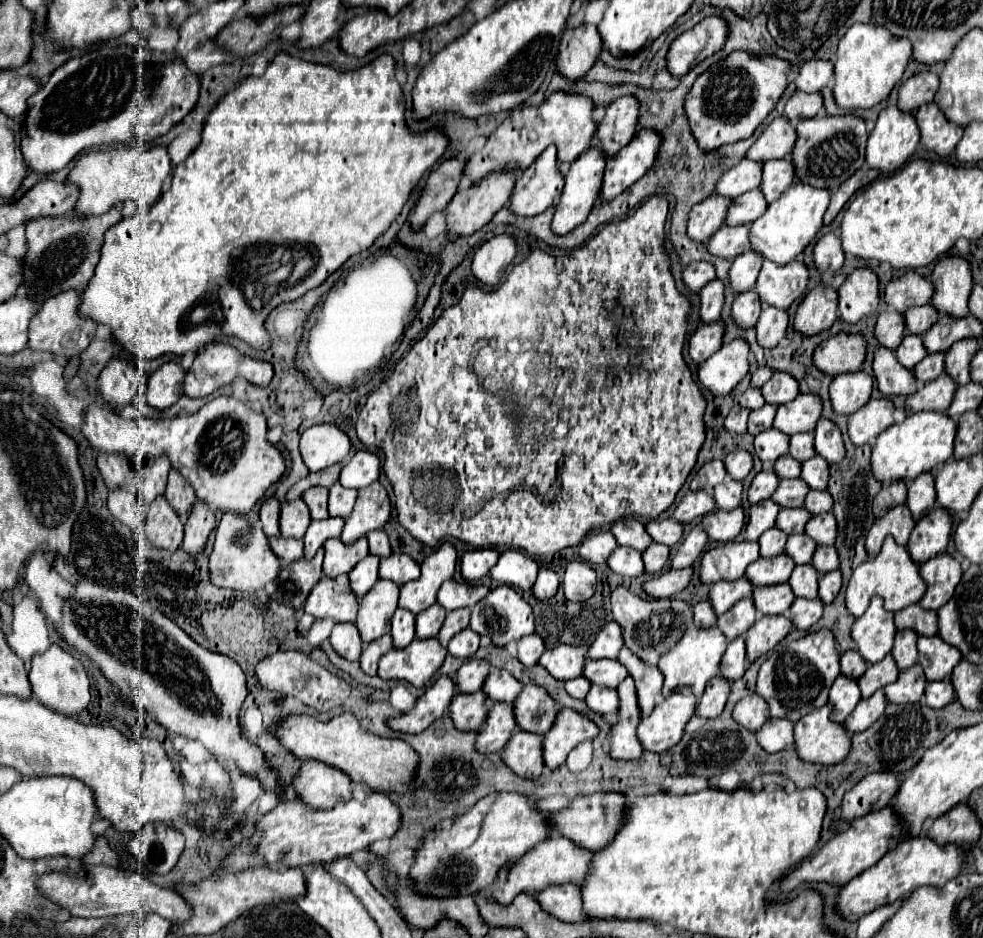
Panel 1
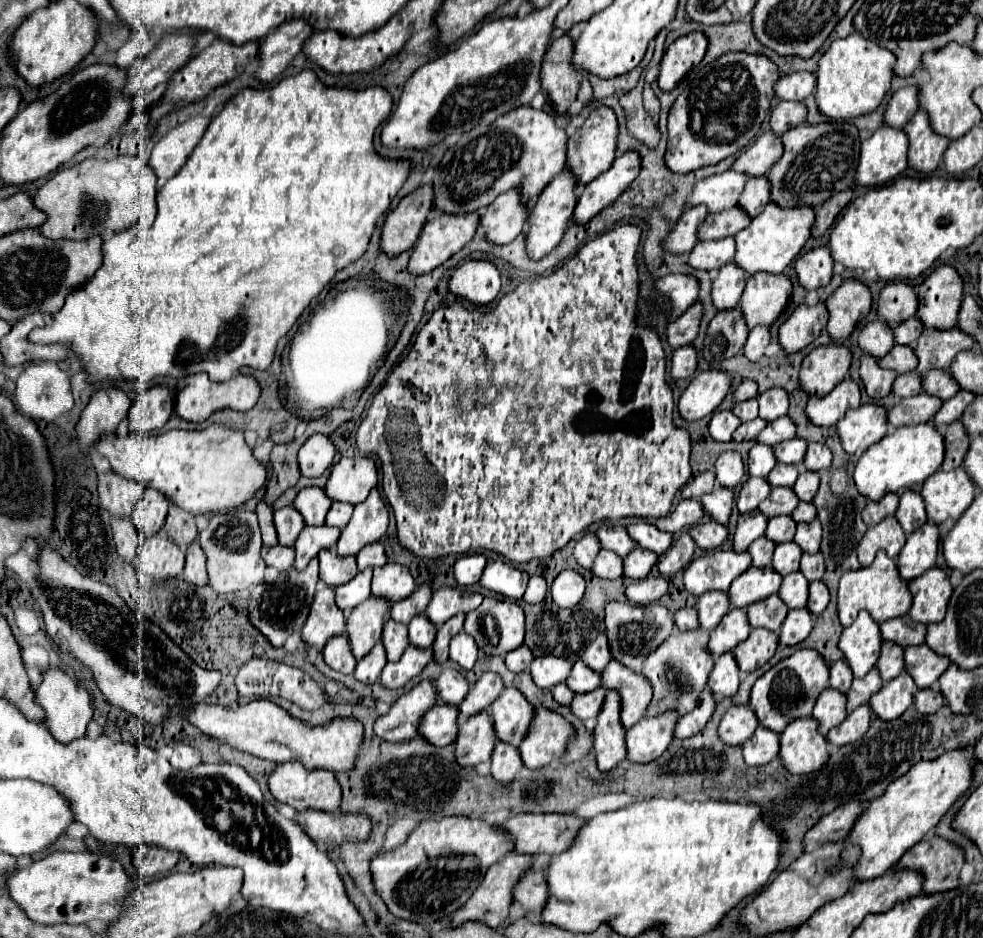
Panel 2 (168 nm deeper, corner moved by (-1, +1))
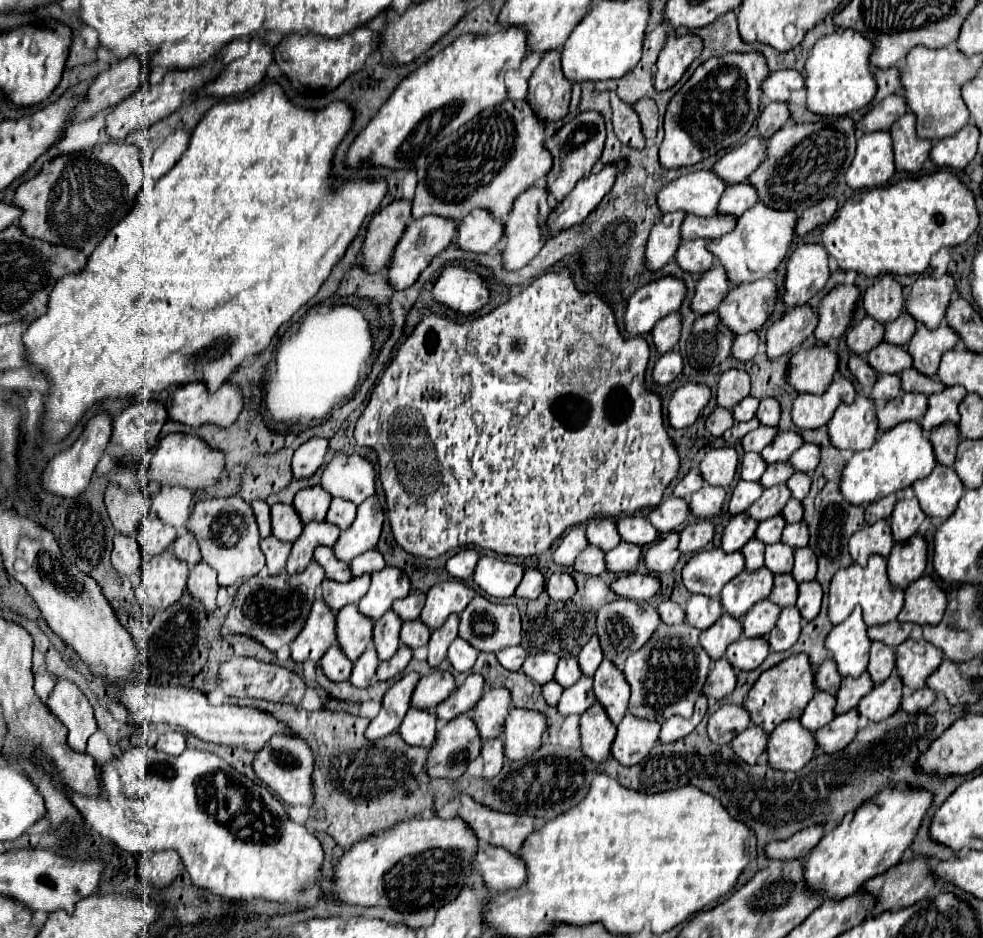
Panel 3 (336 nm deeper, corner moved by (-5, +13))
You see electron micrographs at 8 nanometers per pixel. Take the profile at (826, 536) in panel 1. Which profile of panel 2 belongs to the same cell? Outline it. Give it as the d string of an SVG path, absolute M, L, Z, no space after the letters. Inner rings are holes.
M818 520L796 526L794 542L802 548L802 552L816 554L818 548L820 548L820 538L822 538L822 526L820 526Z

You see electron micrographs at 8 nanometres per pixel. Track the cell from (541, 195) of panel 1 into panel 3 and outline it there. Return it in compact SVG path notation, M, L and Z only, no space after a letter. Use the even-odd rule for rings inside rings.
M476 208L470 212L458 226L458 240L454 240L460 248L472 252L490 252L504 234L504 220L496 218L486 208Z

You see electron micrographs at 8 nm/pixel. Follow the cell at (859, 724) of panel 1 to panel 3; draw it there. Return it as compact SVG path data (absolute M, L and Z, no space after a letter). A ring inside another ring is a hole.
M856 708L846 714L836 716L830 724L826 724L826 728L820 728L816 732L818 746L828 754L834 754L834 752L846 748L858 732L858 718L860 718L860 714Z

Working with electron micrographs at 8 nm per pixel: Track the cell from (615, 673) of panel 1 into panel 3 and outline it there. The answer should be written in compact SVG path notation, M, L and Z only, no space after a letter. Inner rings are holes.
M564 658L564 660L560 660L560 664L556 668L556 676L554 676L554 680L558 680L558 684L562 684L564 688L570 688L580 678L582 678L582 670L580 670L576 658Z

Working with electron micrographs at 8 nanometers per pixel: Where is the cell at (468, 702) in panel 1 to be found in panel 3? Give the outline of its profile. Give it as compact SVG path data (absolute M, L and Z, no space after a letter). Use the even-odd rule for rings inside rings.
M410 708L398 732L402 732L402 738L408 744L430 748L436 740L436 722L438 722L438 716L434 712Z

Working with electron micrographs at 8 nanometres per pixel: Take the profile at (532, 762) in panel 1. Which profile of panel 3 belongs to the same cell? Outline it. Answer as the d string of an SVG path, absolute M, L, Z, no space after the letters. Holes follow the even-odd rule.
M488 738L484 740L484 746L482 746L482 758L484 758L484 778L494 778L504 762L506 762L506 754L504 754L504 746L502 746L502 740L500 738Z

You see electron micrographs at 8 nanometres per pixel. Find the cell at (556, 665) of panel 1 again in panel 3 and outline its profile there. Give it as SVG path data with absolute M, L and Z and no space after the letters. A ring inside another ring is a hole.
M540 652L534 656L528 656L522 664L522 670L538 684L546 684L550 680L554 680L554 672L558 666L560 658L552 652Z

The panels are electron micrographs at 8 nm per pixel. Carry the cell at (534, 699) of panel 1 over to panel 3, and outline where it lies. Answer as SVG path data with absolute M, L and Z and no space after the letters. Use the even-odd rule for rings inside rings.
M492 688L486 690L482 700L472 710L474 720L478 722L478 730L482 738L502 738L504 722L512 708L512 696L506 688Z

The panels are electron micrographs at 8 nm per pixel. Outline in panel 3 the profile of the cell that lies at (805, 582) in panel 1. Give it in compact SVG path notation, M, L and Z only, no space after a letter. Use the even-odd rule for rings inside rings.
M790 572L782 574L782 576L776 576L774 578L774 588L772 588L768 598L774 600L776 604L780 604L782 608L786 608L790 604L796 604L796 600L798 600L798 582L794 580L794 576Z

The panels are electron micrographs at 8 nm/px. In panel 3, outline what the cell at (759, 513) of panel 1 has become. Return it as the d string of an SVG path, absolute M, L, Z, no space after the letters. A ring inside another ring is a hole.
M748 512L732 516L728 526L722 532L722 550L724 552L740 550L750 538L754 538L756 528L758 528L758 522Z

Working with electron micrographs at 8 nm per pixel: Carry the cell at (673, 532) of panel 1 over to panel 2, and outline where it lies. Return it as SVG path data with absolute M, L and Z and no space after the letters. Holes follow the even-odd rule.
M646 522L630 524L630 526L626 526L626 532L636 542L636 546L652 550L658 556L662 556L672 544L672 536L670 534L660 532L658 528L654 528L652 524L646 524Z

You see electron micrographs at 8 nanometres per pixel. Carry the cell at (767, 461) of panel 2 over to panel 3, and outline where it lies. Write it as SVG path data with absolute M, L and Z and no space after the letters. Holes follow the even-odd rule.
M746 452L742 458L742 480L760 480L766 470L766 462L758 452Z

